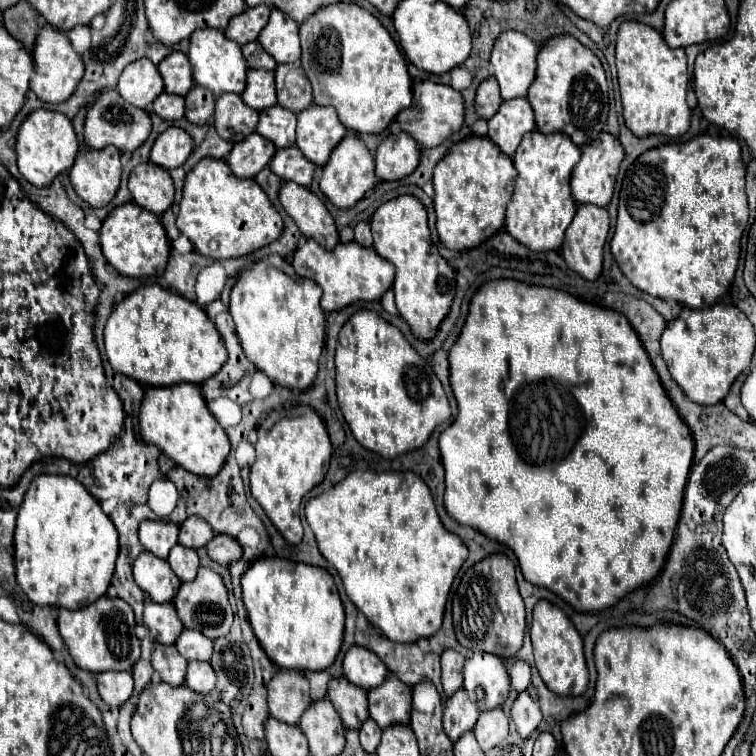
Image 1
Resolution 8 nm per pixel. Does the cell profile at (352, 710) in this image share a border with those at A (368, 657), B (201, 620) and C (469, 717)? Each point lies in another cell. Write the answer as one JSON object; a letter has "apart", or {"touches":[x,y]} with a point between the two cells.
{"A":{"touches":[354,684]},"B":"apart","C":"apart"}

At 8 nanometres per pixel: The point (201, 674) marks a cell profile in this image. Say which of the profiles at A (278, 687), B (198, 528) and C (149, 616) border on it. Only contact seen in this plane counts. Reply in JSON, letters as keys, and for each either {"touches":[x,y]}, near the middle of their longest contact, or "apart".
{"A":"apart","B":"apart","C":"apart"}

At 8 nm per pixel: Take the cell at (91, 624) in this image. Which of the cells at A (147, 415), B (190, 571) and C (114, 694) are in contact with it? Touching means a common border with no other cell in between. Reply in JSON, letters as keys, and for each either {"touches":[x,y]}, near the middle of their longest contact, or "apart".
{"A":"apart","B":"apart","C":{"touches":[113,671]}}

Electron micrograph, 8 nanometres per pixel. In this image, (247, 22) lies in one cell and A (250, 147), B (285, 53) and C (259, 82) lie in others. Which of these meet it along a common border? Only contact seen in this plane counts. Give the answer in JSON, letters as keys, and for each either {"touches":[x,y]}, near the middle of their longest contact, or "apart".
{"A":"apart","B":{"touches":[266,23]},"C":"apart"}

